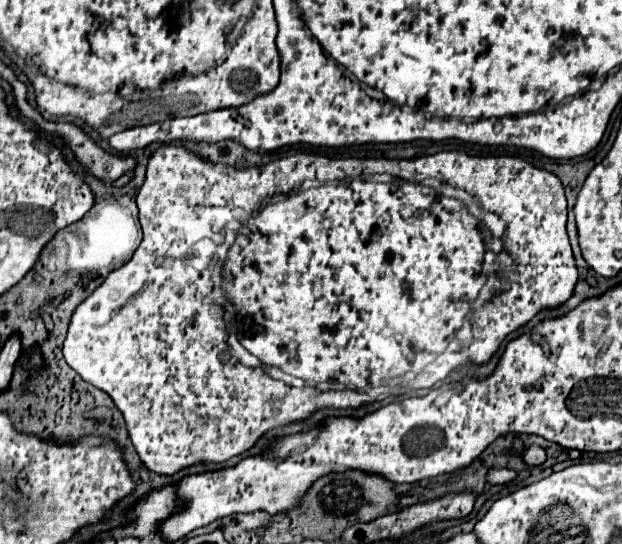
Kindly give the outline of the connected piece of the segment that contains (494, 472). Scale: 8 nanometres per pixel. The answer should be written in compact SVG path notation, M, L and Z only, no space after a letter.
M492 467L487 475L487 482L490 485L504 485L516 478L514 470L502 467Z

